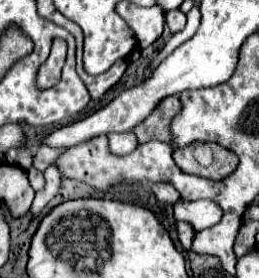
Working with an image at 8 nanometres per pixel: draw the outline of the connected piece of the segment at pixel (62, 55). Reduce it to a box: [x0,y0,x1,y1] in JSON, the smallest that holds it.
[37,38,67,89]

